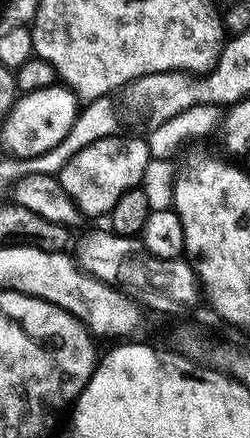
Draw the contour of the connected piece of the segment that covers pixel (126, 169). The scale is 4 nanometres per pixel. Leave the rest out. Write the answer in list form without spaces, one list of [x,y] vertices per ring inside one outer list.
[[[115,134],[104,137],[86,145],[82,150],[70,158],[64,168],[58,173],[60,185],[66,194],[80,207],[85,217],[107,217],[111,213],[114,202],[126,194],[126,190],[137,187],[141,183],[152,155],[148,149],[147,139],[136,136]]]

